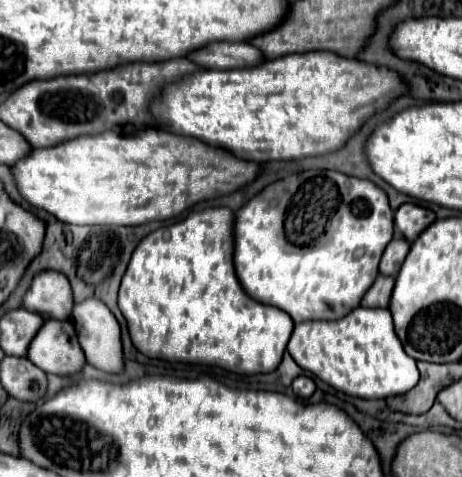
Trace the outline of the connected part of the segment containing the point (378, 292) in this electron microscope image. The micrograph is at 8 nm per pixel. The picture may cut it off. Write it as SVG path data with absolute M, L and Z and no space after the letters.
M379 275L371 285L371 289L365 293L361 307L389 307L393 285L395 285L395 277Z

